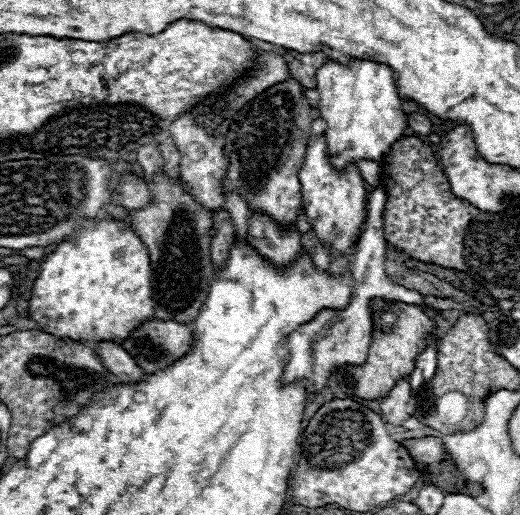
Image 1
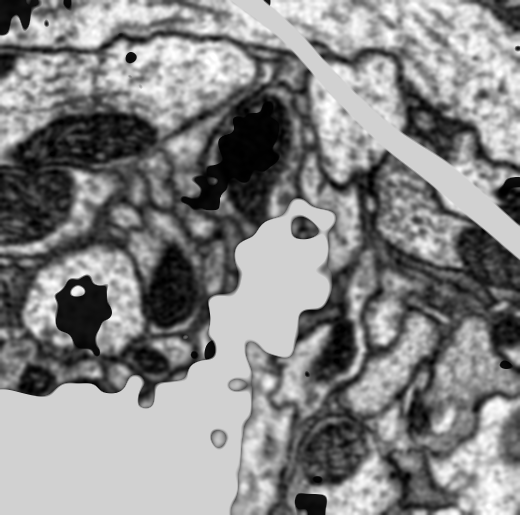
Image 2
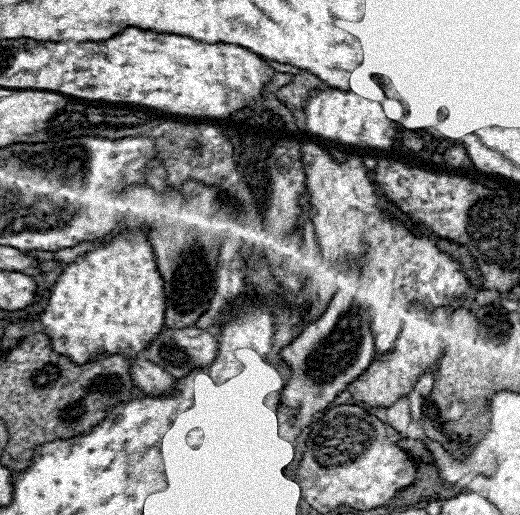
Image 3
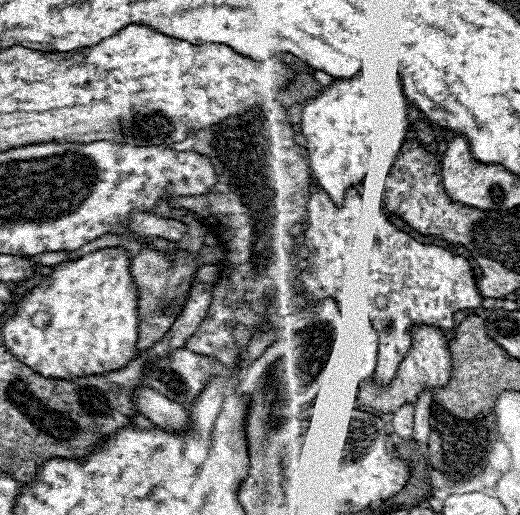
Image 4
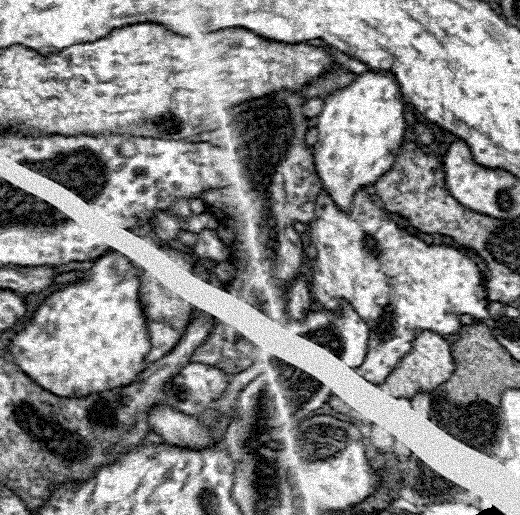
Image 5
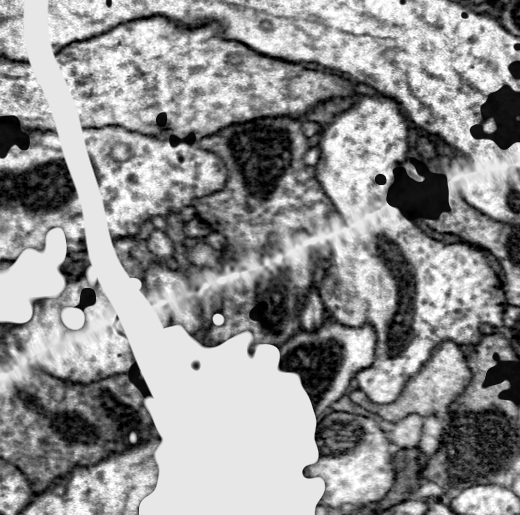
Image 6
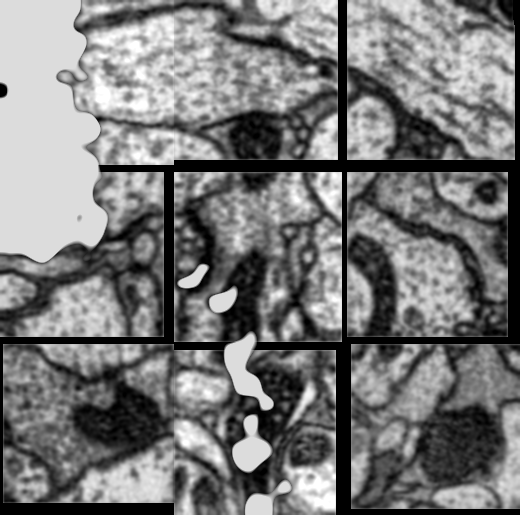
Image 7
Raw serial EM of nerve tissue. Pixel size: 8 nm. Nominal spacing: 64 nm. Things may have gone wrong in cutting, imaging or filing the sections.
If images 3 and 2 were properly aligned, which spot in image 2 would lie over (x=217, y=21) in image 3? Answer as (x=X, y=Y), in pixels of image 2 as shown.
(x=207, y=20)

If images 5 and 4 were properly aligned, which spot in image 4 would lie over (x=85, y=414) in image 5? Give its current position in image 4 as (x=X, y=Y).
(x=80, y=401)

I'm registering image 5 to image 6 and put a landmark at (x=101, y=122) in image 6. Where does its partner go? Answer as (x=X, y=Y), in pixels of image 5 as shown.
(x=102, y=121)

